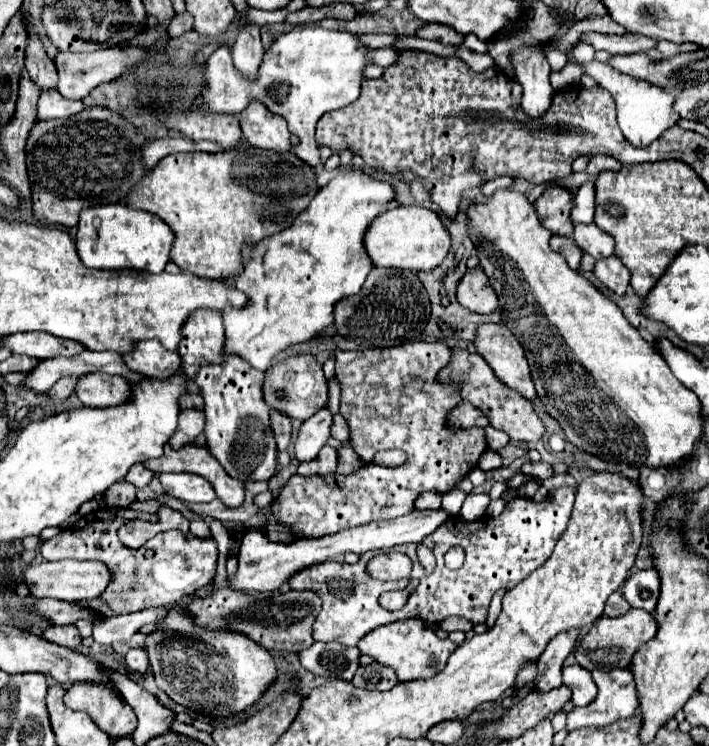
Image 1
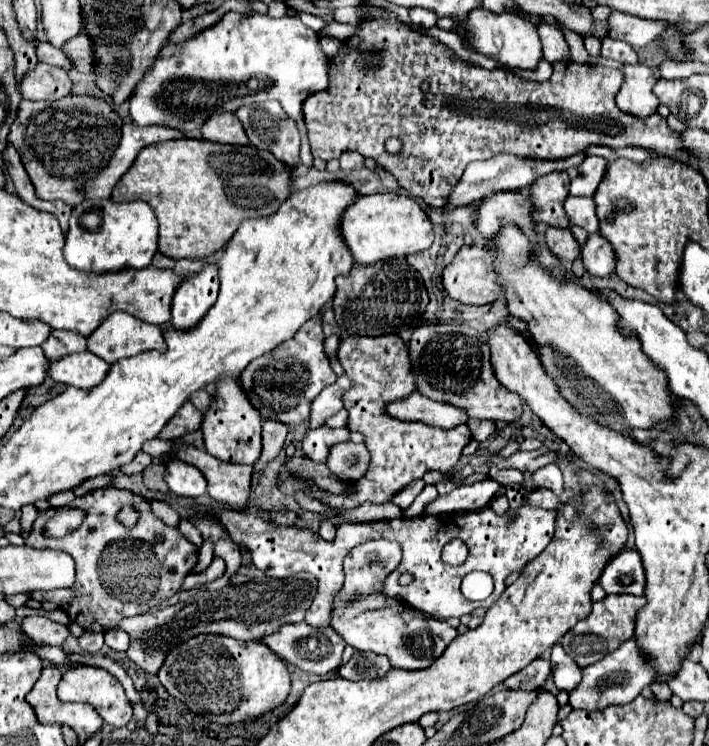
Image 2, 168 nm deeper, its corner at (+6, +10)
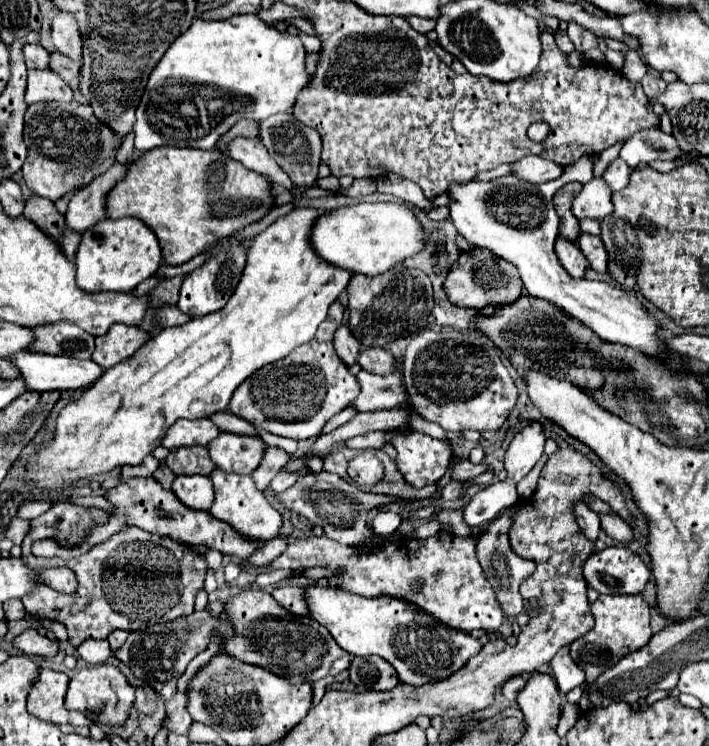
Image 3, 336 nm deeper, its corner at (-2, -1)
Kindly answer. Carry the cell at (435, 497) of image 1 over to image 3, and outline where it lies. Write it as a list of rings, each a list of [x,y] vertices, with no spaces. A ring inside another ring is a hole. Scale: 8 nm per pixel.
[[[304,469],[302,473],[284,473],[284,471],[280,471],[274,479],[272,479],[272,485],[270,485],[270,489],[272,491],[286,491],[300,475],[304,475],[304,473],[308,473],[308,469]]]

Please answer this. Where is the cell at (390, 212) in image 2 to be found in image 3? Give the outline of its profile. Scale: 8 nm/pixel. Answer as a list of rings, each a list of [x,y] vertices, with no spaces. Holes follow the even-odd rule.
[[[356,203],[338,207],[322,213],[312,227],[310,241],[320,259],[350,273],[364,273],[368,277],[396,267],[406,257],[416,255],[426,243],[422,225],[402,203]]]

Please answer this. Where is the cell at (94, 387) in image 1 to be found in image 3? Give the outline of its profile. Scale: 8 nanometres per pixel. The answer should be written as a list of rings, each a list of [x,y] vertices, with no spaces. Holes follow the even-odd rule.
[[[20,351],[20,355],[10,355],[16,363],[20,377],[34,391],[66,391],[92,385],[100,375],[102,367],[94,361],[80,361],[74,357],[58,357],[46,353]]]

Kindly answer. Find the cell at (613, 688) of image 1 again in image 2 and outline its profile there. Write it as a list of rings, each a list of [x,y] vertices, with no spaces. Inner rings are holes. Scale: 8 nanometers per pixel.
[[[634,638],[624,642],[616,652],[612,652],[610,656],[604,656],[604,660],[590,664],[582,670],[582,682],[580,686],[570,692],[570,706],[574,710],[600,710],[612,704],[628,704],[632,702],[642,688],[650,686],[654,682],[654,672],[652,668],[644,662],[642,654],[636,648]]]

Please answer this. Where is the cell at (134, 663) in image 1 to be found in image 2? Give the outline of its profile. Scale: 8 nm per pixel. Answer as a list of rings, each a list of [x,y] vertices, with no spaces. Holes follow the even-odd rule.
[[[110,630],[104,634],[106,638],[106,644],[116,650],[116,652],[126,652],[128,650],[128,644],[130,644],[130,636],[124,632],[124,630]]]

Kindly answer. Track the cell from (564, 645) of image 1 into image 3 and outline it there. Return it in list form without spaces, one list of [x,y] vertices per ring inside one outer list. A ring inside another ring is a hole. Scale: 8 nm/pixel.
[[[516,675],[516,679],[508,679],[508,683],[504,683],[502,687],[502,695],[508,699],[508,701],[514,701],[516,695],[522,691],[522,687],[526,685],[526,675]]]

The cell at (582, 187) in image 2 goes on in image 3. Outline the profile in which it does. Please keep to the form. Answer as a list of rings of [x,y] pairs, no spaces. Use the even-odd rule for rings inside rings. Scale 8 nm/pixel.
[[[616,159],[608,165],[606,173],[602,175],[604,181],[612,187],[612,191],[620,191],[628,185],[628,179],[630,179],[630,167],[622,161],[622,159]]]

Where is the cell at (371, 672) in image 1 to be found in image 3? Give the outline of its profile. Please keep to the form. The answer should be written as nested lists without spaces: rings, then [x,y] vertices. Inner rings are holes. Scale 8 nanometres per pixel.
[[[376,655],[354,657],[348,671],[350,671],[350,681],[354,685],[362,685],[374,691],[388,691],[400,683],[394,667]]]

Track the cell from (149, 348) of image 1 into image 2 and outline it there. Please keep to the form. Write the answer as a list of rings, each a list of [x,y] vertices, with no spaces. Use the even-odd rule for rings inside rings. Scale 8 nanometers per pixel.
[[[116,312],[110,314],[96,332],[92,332],[88,336],[88,350],[96,356],[100,356],[102,360],[106,360],[108,364],[114,364],[116,360],[122,358],[130,358],[136,356],[140,352],[148,352],[148,350],[156,350],[156,352],[164,352],[166,348],[166,340],[164,340],[164,330],[160,326],[142,322],[138,318],[128,316],[126,312]]]

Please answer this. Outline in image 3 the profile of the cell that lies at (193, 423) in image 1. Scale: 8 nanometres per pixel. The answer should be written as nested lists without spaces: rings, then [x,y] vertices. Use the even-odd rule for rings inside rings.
[[[180,419],[168,429],[168,435],[162,439],[162,445],[166,449],[208,445],[220,433],[222,431],[210,419],[194,419],[194,421]]]

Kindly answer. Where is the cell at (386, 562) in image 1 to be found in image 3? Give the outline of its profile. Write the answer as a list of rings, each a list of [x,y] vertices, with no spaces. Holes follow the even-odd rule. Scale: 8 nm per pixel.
[[[310,583],[304,587],[304,601],[310,617],[322,623],[344,651],[362,657],[380,655],[396,669],[400,681],[408,685],[420,687],[424,683],[442,681],[460,671],[468,659],[478,655],[482,649],[478,639],[436,623],[432,615],[420,611],[420,607],[412,603],[404,603],[402,599],[368,599],[328,585]]]

